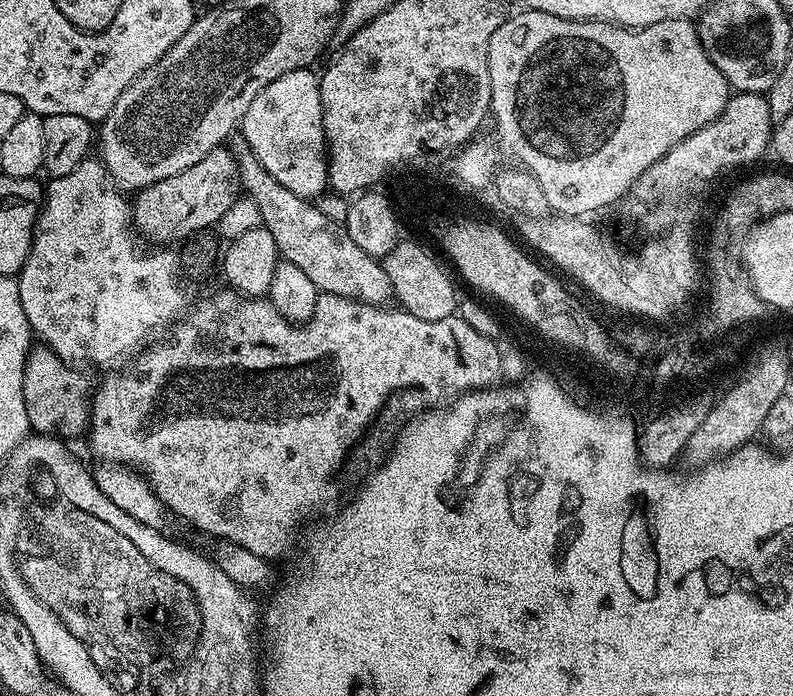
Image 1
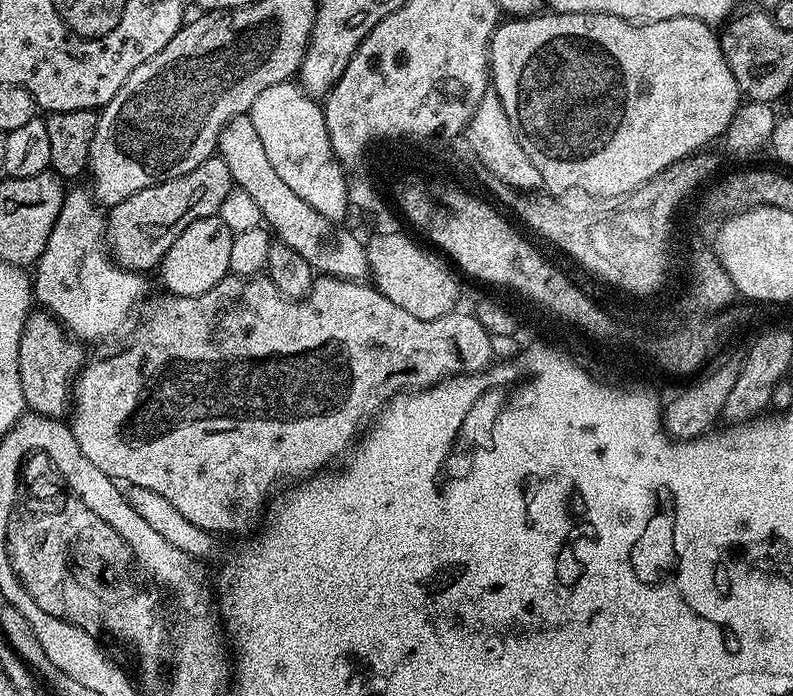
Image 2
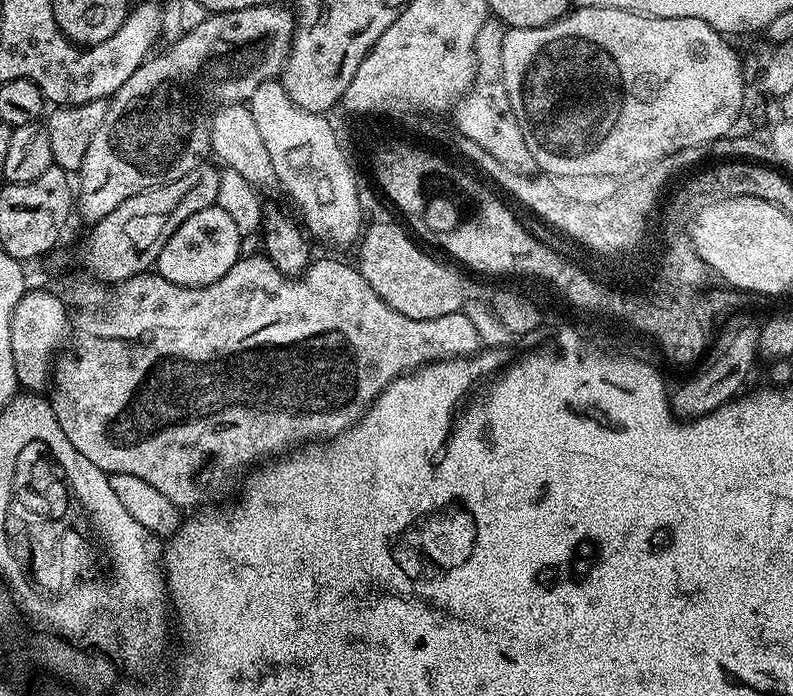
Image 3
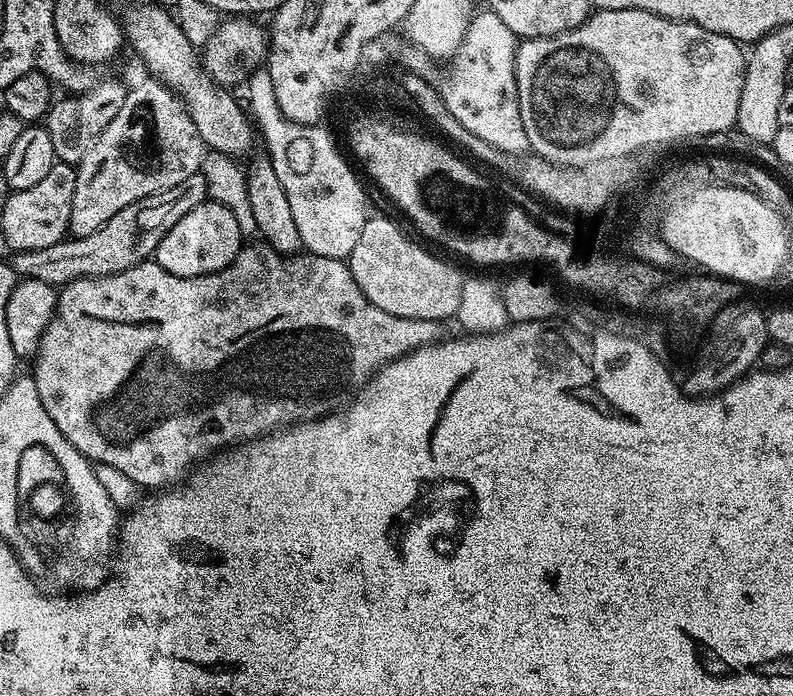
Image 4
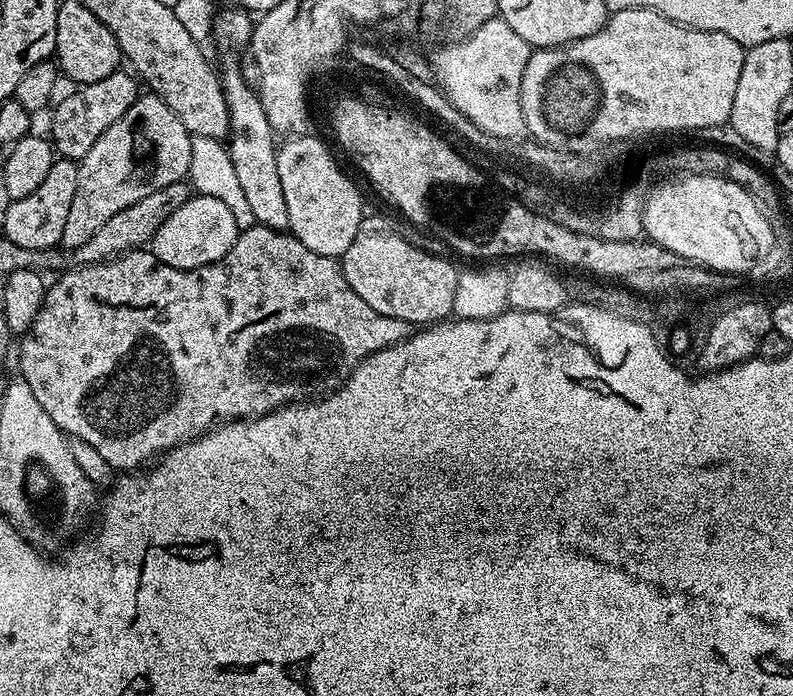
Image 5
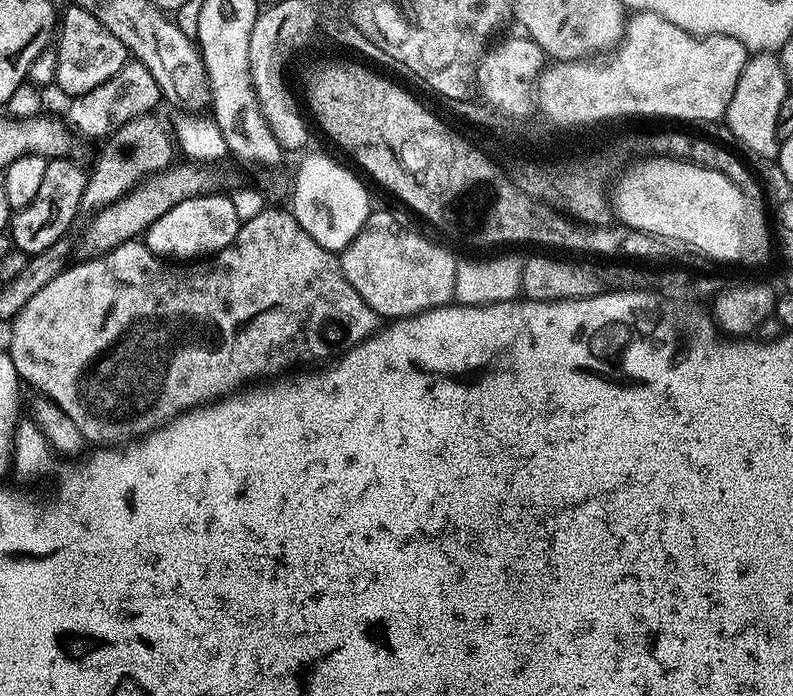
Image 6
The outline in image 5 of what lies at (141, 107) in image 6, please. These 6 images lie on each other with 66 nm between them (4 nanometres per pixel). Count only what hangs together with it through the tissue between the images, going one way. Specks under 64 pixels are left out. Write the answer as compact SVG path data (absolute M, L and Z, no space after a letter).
M117 70L98 82L81 85L57 104L49 135L53 149L63 159L79 160L84 157L98 137L134 104L140 95L139 83L130 72L124 71Z

